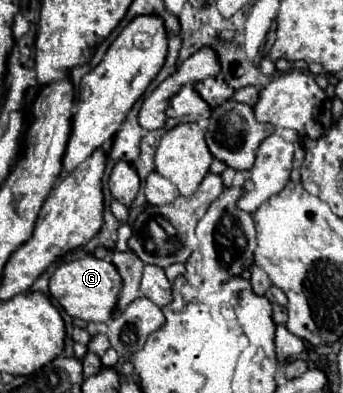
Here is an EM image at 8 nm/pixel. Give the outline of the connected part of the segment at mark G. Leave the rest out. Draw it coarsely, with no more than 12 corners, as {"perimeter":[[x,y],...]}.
{"perimeter":[[108,256],[58,266],[50,294],[72,318],[110,322],[120,274]]}

